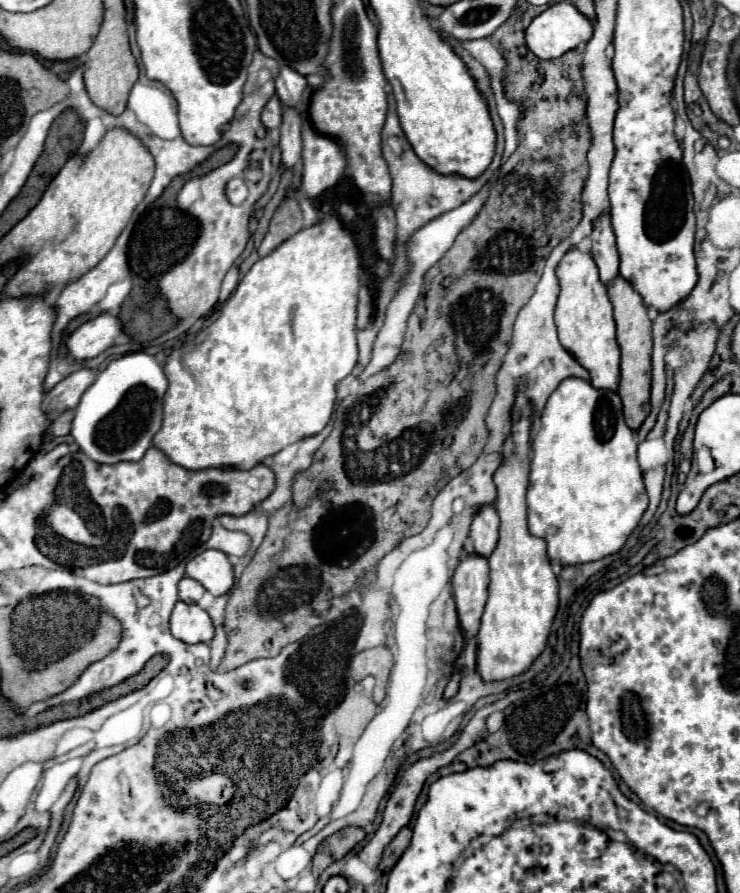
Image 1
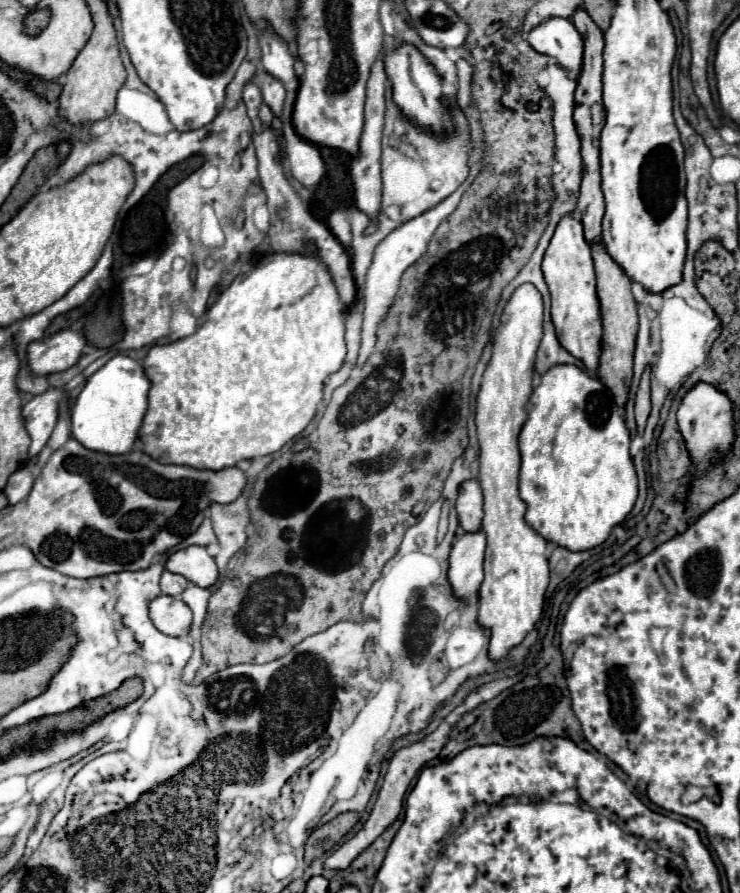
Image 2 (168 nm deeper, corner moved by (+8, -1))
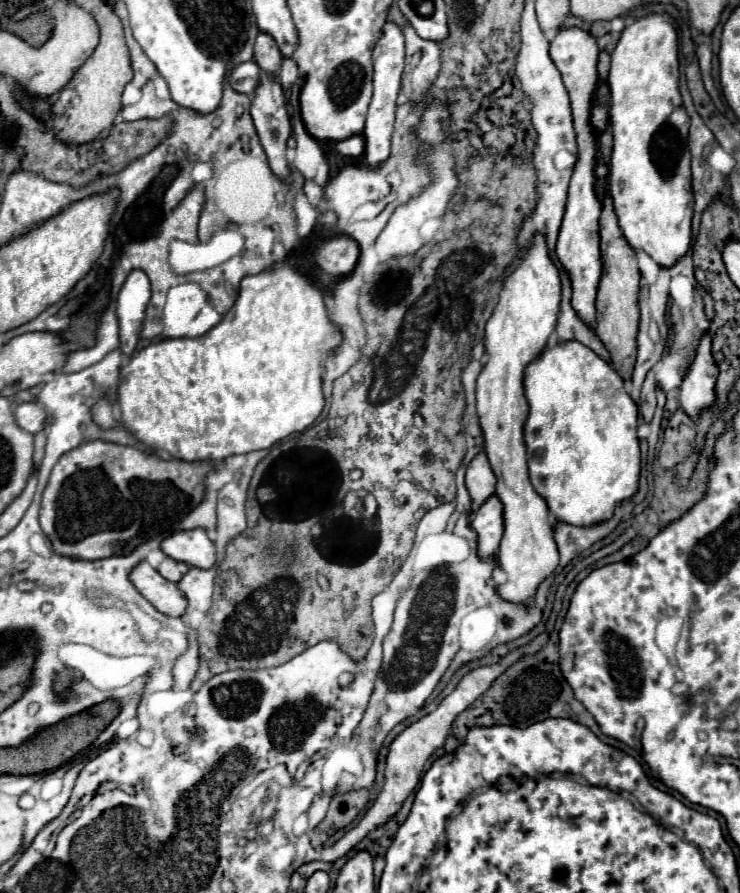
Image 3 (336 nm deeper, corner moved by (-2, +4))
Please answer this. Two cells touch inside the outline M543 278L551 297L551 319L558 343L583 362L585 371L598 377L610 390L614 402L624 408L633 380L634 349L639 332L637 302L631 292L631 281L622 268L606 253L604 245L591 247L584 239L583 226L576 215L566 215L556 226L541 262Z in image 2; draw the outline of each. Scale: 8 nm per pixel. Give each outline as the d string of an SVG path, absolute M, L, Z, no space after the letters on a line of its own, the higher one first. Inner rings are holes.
M566 215L556 226L554 235L545 250L541 269L551 297L551 319L558 343L562 348L583 362L585 371L597 377L600 339L603 323L600 321L597 281L591 245L586 242L583 226L576 215Z
M595 245L591 250L597 281L600 321L603 323L597 377L602 385L610 390L616 405L624 408L628 402L628 390L633 380L634 349L639 332L637 302L631 292L631 281L622 268L606 253L604 245Z

